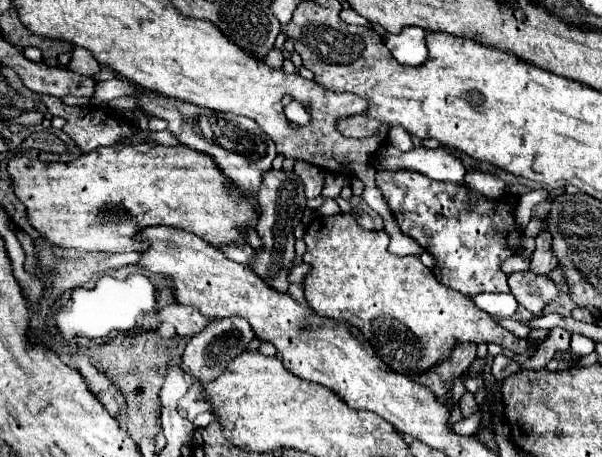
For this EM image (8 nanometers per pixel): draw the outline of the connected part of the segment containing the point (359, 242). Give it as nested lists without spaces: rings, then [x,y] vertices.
[[[335,214],[329,218],[317,216],[307,226],[305,236],[307,252],[303,262],[307,262],[309,274],[303,280],[305,298],[315,314],[333,318],[337,322],[347,322],[355,326],[375,348],[377,356],[395,372],[401,372],[409,378],[413,374],[421,374],[427,368],[435,366],[443,358],[449,356],[451,348],[457,342],[495,342],[503,348],[509,348],[517,354],[527,352],[527,340],[517,338],[509,330],[501,328],[487,312],[481,312],[467,296],[457,290],[441,284],[419,260],[419,256],[399,258],[387,250],[389,234],[383,230],[365,230],[361,228],[351,214]]]

